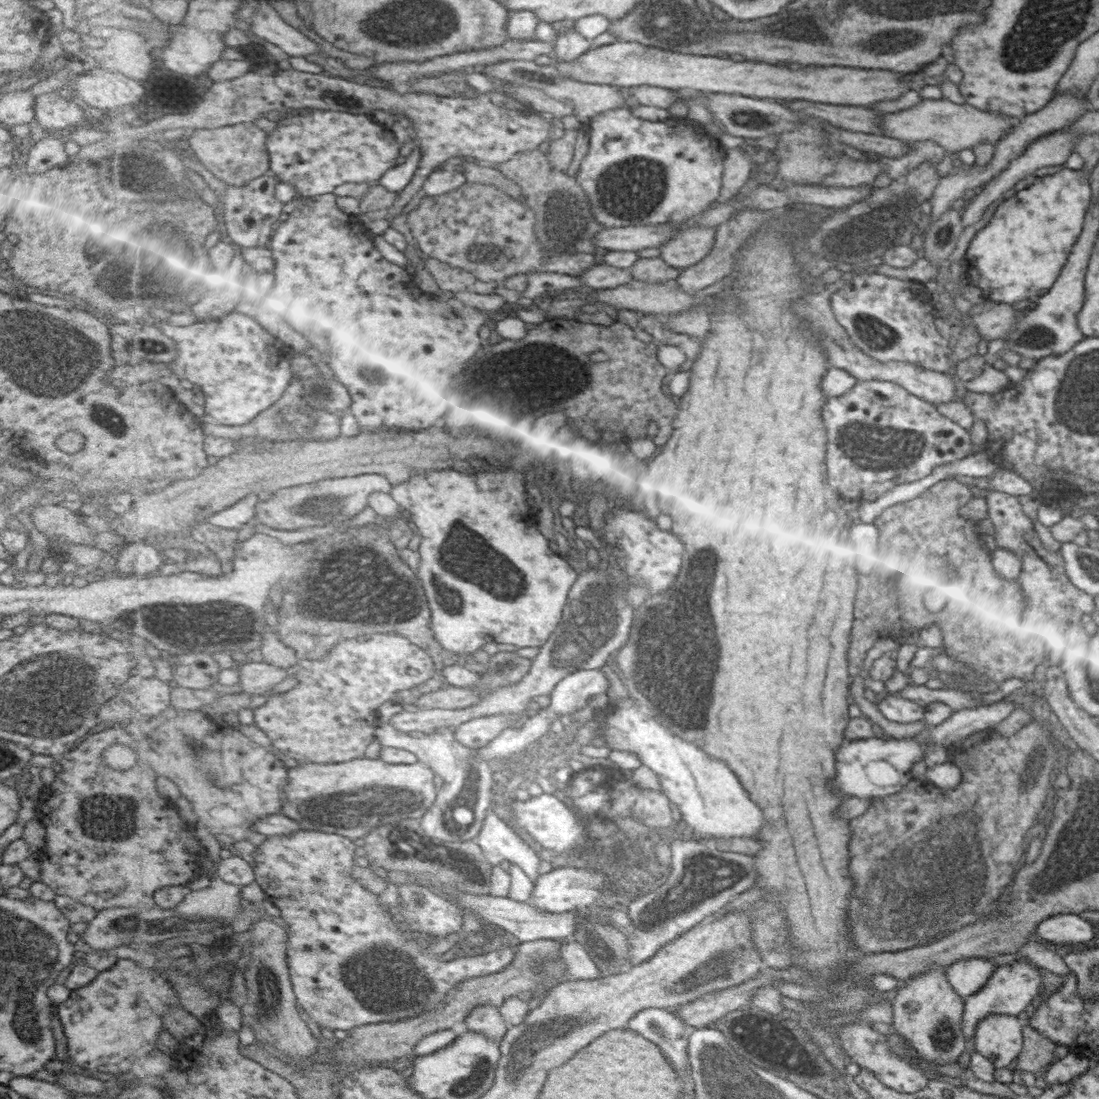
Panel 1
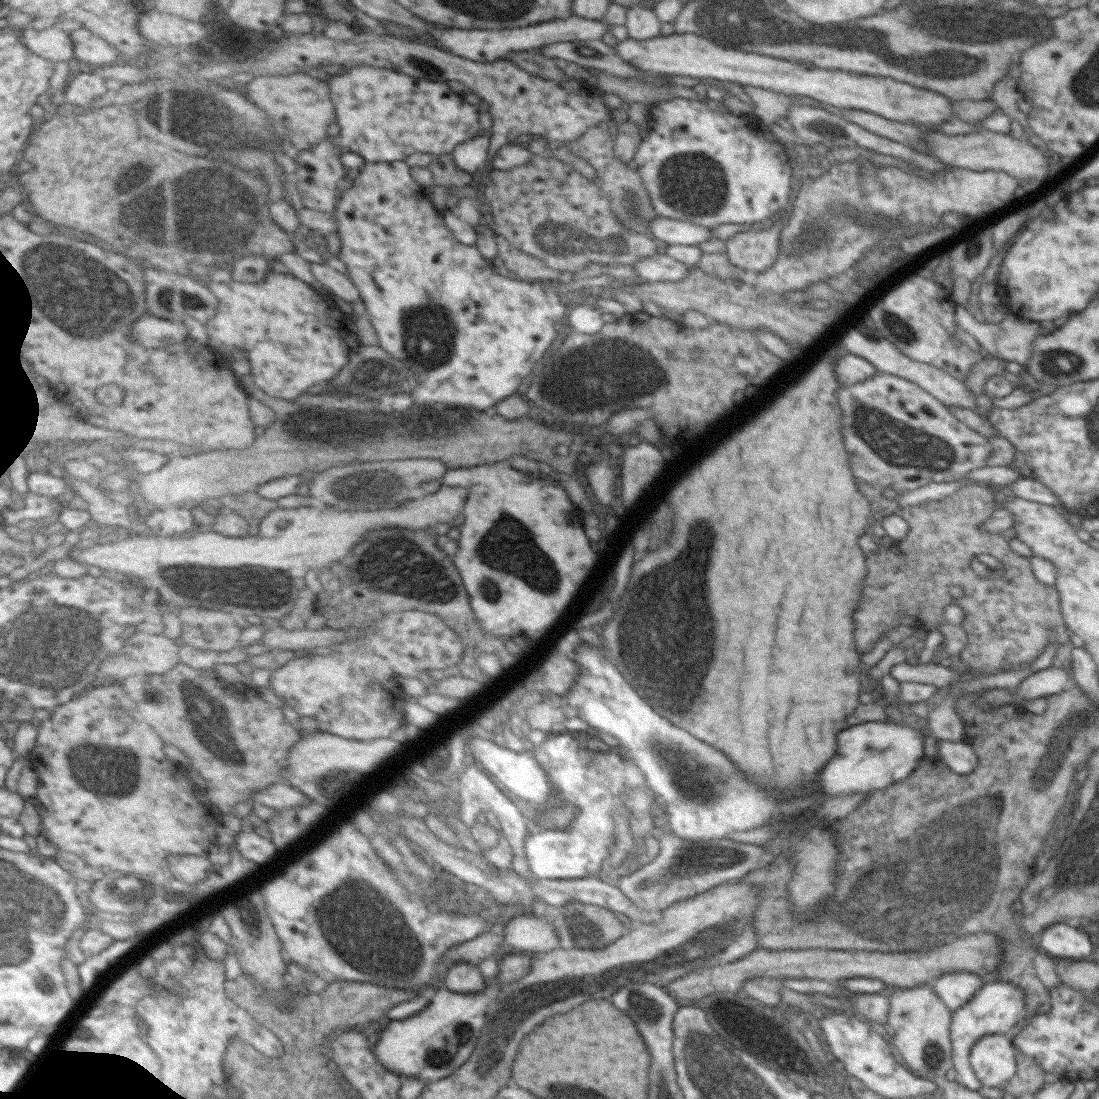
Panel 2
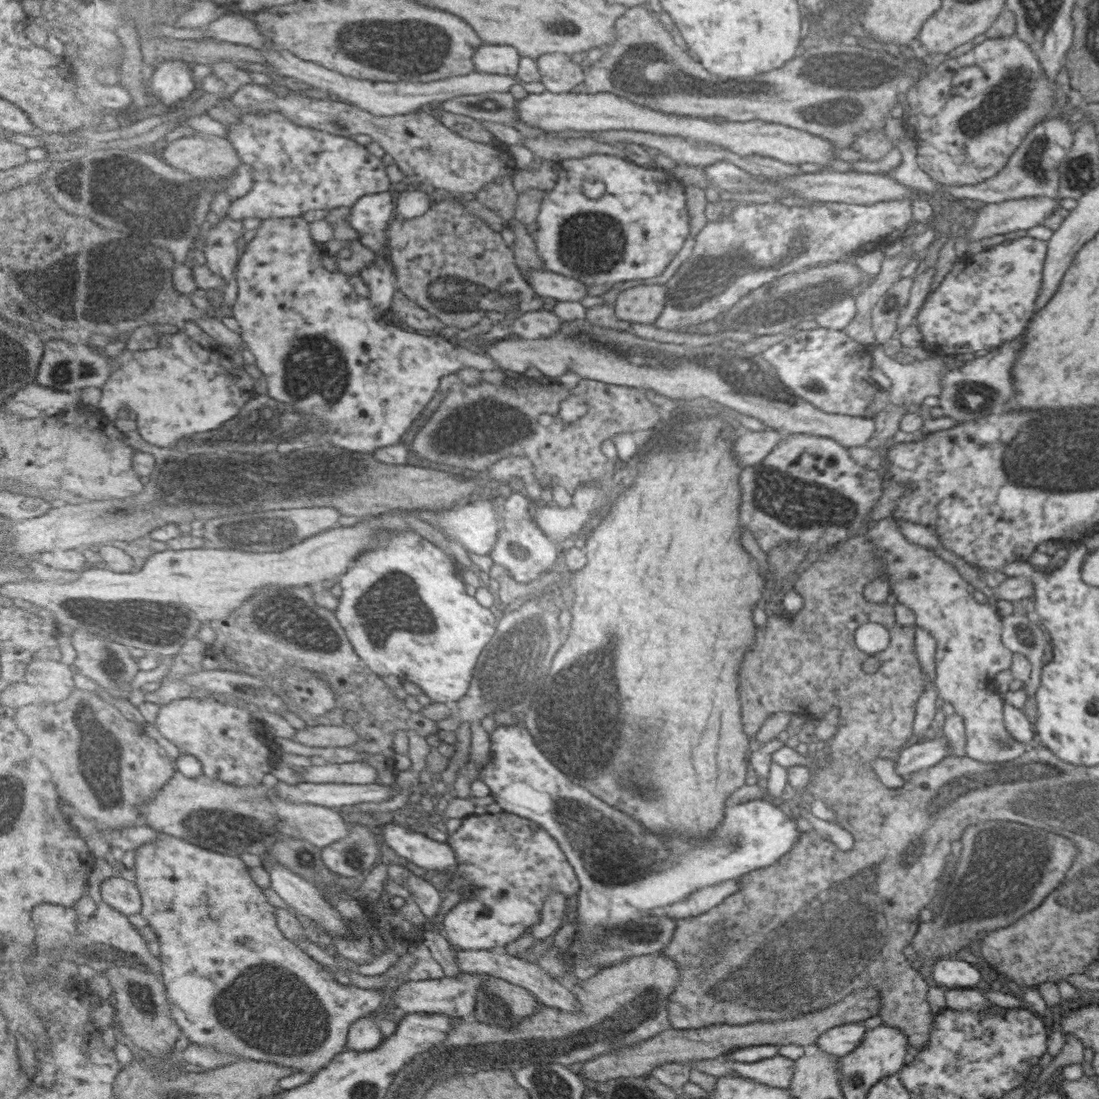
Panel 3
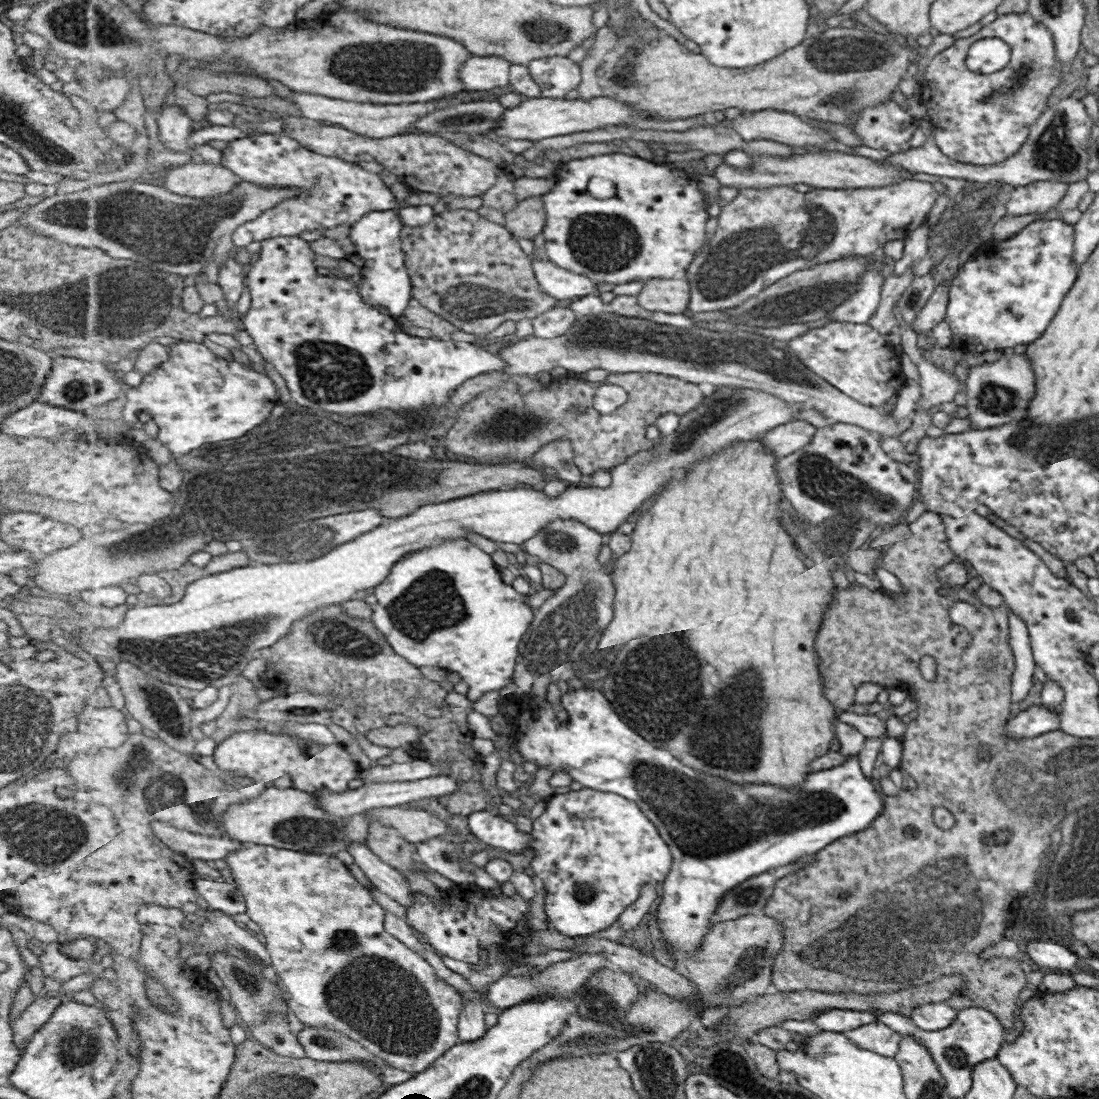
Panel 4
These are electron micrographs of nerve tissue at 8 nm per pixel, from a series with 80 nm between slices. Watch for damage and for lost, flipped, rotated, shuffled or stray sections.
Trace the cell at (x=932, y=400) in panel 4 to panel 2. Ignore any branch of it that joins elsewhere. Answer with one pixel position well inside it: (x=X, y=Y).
(x=1012, y=342)

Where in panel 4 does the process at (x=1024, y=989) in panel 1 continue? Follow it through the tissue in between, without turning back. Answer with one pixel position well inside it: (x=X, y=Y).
(x=977, y=1035)

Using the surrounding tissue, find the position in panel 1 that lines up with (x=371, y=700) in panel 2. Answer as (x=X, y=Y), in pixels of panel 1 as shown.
(x=347, y=728)

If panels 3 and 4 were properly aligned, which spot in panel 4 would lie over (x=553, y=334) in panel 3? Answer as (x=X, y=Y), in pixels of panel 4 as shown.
(x=576, y=330)

